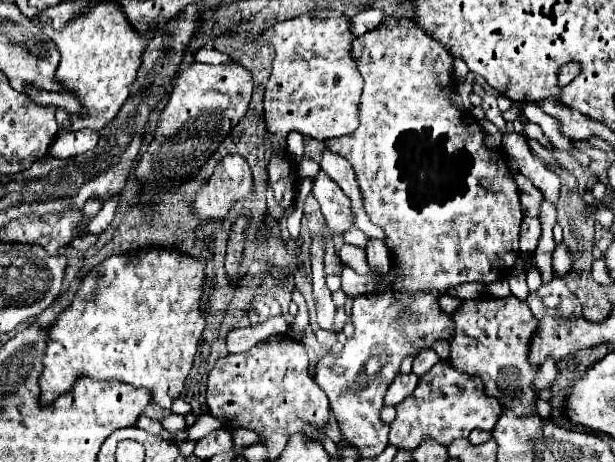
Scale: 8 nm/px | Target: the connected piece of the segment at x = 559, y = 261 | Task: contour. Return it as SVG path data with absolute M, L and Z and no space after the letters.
M560 242L552 254L552 268L554 268L554 274L560 278L566 278L574 270L572 252L568 250L568 246L564 242Z

